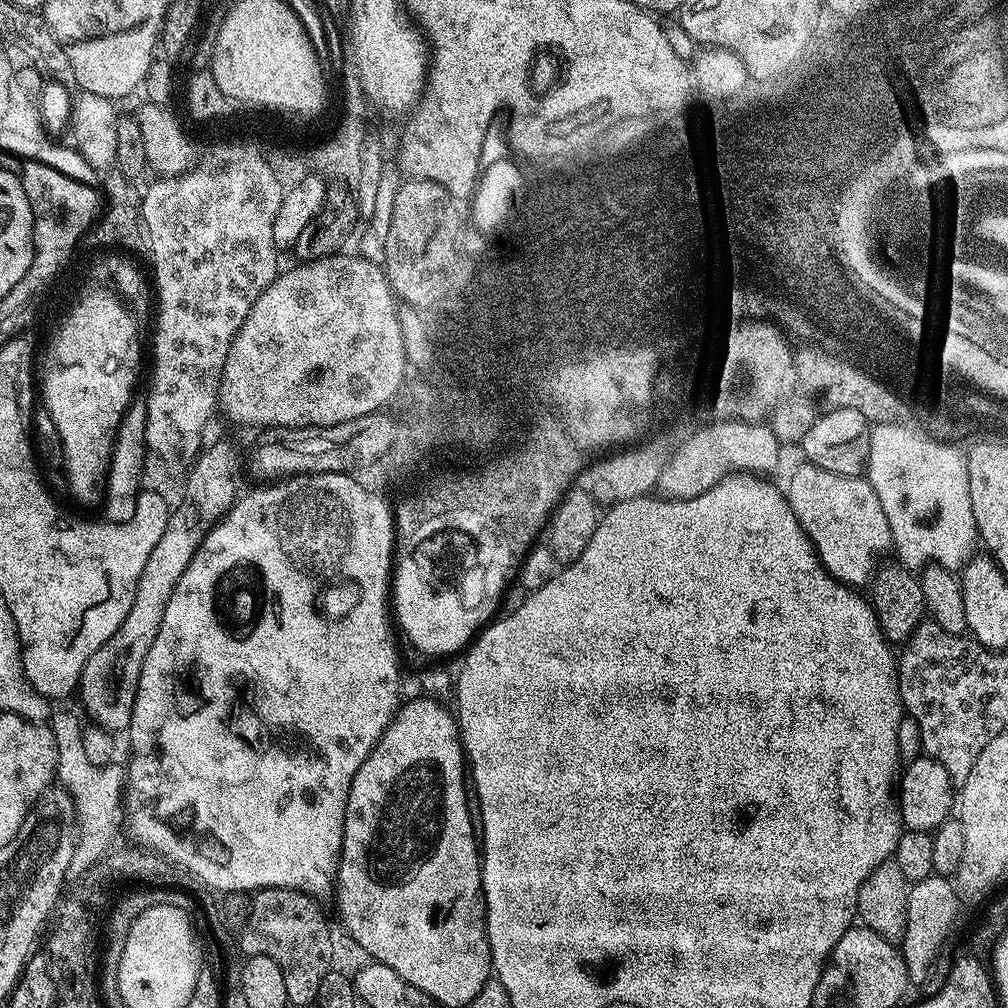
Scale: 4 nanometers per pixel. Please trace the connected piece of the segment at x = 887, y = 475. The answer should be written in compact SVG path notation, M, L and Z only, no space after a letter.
M878 424L871 429L869 438L869 456L866 467L866 479L872 485L874 494L878 494L878 502L882 502L882 511L886 513L886 522L890 522L890 534L892 535L892 548L896 552L895 559L903 567L909 570L923 569L925 564L941 564L944 568L953 570L963 569L973 555L972 543L977 543L976 523L974 522L974 510L970 506L970 478L968 477L968 460L957 457L952 449L943 448L940 444L931 444L928 441L917 441L911 437L903 425Z

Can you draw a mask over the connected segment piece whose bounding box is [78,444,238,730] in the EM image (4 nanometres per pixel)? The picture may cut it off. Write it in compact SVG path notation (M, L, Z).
M212 444L201 451L187 473L184 497L177 508L175 505L171 509L166 534L158 538L154 550L150 550L150 558L146 558L146 566L142 566L130 614L126 614L126 618L122 618L122 626L118 626L118 630L114 630L114 634L110 634L110 638L94 650L94 654L90 654L80 675L78 697L84 703L93 725L105 730L127 729L134 714L142 662L146 662L146 654L150 654L150 646L154 646L154 638L158 638L158 626L162 626L162 618L166 615L166 602L170 602L170 594L174 594L174 586L178 586L182 570L190 566L208 531L219 524L236 503L235 472L236 456L233 450L226 444Z

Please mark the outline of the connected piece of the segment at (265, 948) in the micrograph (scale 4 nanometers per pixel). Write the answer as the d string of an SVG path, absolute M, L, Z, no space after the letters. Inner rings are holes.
M261 888L251 897L248 906L246 926L240 931L238 948L244 951L245 957L265 956L271 958L282 970L282 979L286 981L286 994L289 1005L316 1004L318 986L322 986L322 978L333 967L332 964L332 932L324 921L322 913L316 909L317 901L311 896L306 896L298 890L289 888Z

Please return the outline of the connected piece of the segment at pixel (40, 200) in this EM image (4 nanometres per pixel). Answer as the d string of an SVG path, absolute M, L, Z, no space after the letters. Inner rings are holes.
M24 160L18 173L24 188L36 188L36 200L30 200L30 210L34 214L34 258L32 260L61 260L64 265L71 261L72 251L78 245L88 229L92 228L102 208L102 196L99 191L82 182L74 182L74 178L66 178L66 174L54 170L54 166L46 166L37 160Z

